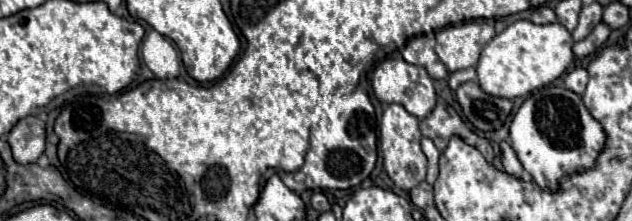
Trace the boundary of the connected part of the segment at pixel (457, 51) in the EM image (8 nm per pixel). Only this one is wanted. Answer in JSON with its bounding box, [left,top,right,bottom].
[435,23,496,73]

